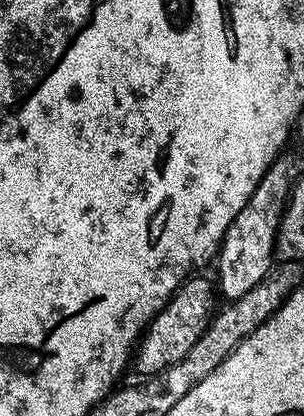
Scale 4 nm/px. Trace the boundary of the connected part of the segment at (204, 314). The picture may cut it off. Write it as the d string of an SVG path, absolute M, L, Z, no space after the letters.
M197 277L186 278L169 298L167 305L145 327L145 333L141 335L141 341L135 347L135 366L137 362L137 370L141 373L138 375L158 374L171 368L171 364L183 360L183 356L187 356L187 352L191 352L195 340L199 340L199 336L203 336L203 332L218 309L219 291L212 277Z

